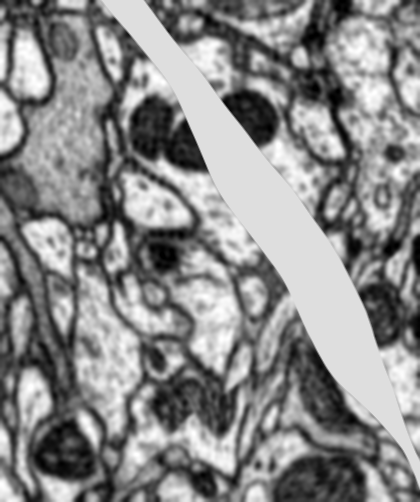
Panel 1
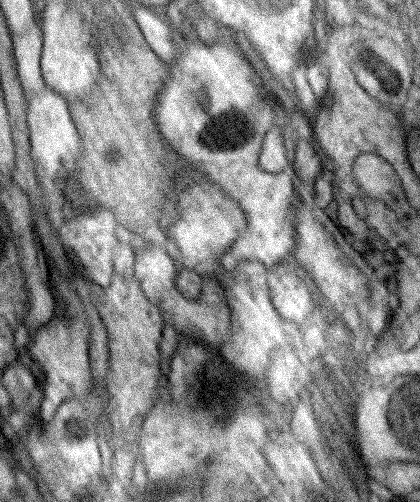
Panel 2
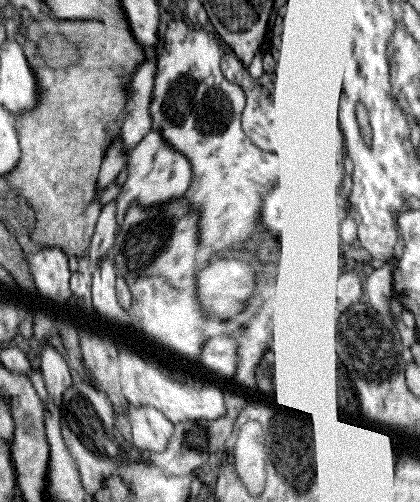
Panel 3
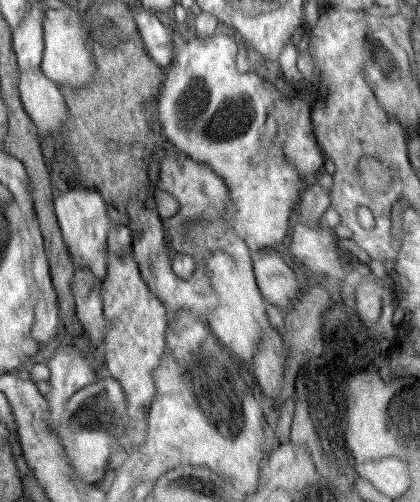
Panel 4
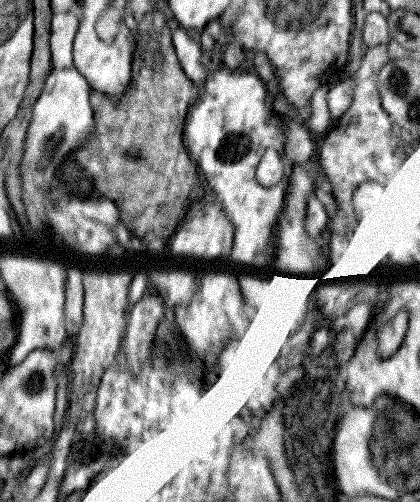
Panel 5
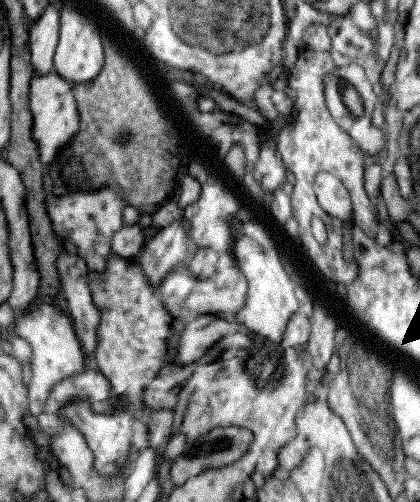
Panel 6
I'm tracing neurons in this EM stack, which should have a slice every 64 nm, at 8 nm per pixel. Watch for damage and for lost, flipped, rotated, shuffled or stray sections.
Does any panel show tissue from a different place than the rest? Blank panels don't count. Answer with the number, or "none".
none

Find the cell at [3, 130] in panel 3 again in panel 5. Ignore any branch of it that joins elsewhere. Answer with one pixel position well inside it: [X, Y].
[60, 120]

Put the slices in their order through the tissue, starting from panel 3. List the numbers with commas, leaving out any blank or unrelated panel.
3, 1, 4, 6, 2, 5

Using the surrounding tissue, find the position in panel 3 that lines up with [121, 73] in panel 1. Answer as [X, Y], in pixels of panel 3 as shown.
[160, 41]

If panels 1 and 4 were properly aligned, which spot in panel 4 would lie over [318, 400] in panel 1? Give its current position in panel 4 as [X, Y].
[322, 416]

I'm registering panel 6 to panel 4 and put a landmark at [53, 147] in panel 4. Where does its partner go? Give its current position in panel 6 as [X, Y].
[54, 151]

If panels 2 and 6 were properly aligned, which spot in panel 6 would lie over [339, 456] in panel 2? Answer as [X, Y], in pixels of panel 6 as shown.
[376, 436]

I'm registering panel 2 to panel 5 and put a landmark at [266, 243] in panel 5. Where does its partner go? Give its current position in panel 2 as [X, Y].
[283, 223]

